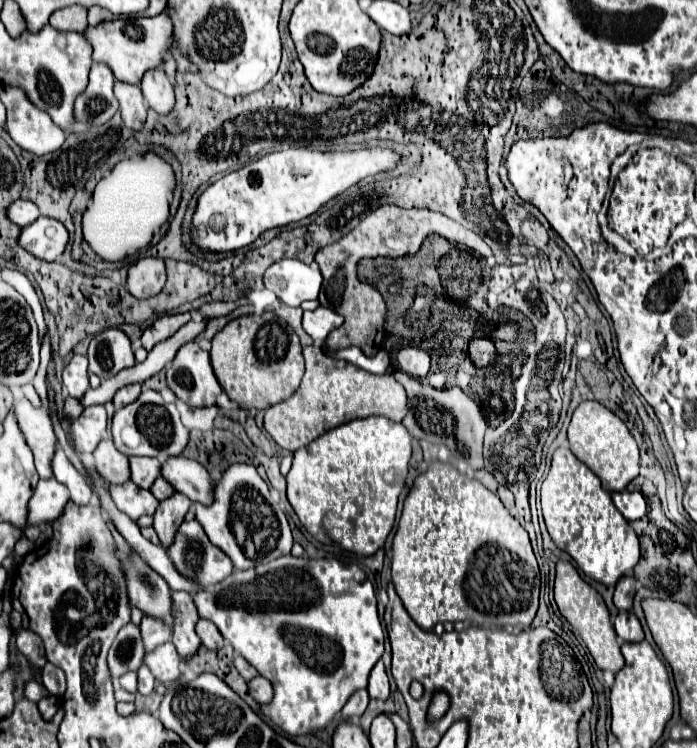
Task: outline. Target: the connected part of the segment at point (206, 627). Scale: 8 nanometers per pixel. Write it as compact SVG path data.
M198 620L196 624L196 634L200 636L202 644L210 650L218 650L224 646L224 638L220 634L220 630L210 622L210 620Z

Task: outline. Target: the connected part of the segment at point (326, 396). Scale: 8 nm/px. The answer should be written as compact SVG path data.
M306 346L306 374L300 388L284 402L274 404L264 414L264 428L284 450L296 452L308 446L314 438L322 436L330 428L346 424L362 416L386 416L400 422L408 412L406 394L400 382L392 374L370 374L346 360L332 358L322 352L320 346Z

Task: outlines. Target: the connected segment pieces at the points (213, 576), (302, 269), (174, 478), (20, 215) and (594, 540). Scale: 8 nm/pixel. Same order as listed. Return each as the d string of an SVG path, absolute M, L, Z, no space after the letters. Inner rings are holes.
M198 520L184 522L178 528L168 554L178 572L198 582L200 588L218 584L232 574L232 562L228 562L228 556L222 554L222 550L208 542Z
M280 260L264 272L264 286L284 304L300 306L304 300L316 300L322 288L320 270L300 260Z
M184 456L168 458L162 464L162 478L166 478L192 502L202 502L204 506L210 506L214 500L214 480L196 460L188 460Z
M16 200L12 202L12 206L8 208L8 218L12 218L12 222L16 222L18 226L28 226L30 222L36 222L40 216L40 210L34 202L30 200Z
M558 448L552 456L550 472L542 482L542 512L552 542L566 550L588 578L614 586L638 564L640 544L636 532L616 510L610 494L602 490L596 474L568 448Z

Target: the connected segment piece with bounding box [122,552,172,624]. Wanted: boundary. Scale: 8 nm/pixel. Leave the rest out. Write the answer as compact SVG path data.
M132 552L132 560L128 562L122 556L126 578L128 578L128 594L130 594L130 604L138 606L144 614L152 614L158 618L164 618L166 624L172 620L168 618L170 614L170 588L160 578L154 570L148 570L144 562Z

